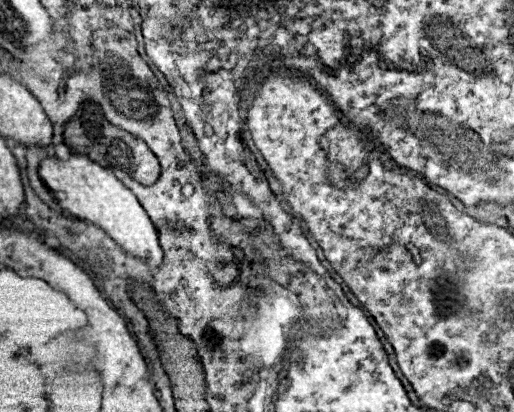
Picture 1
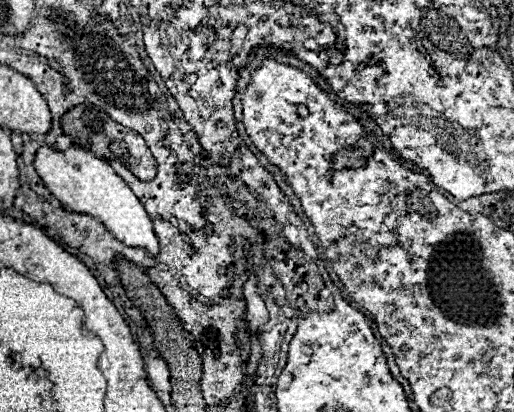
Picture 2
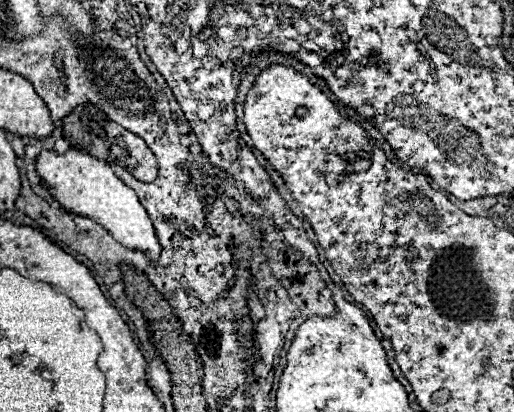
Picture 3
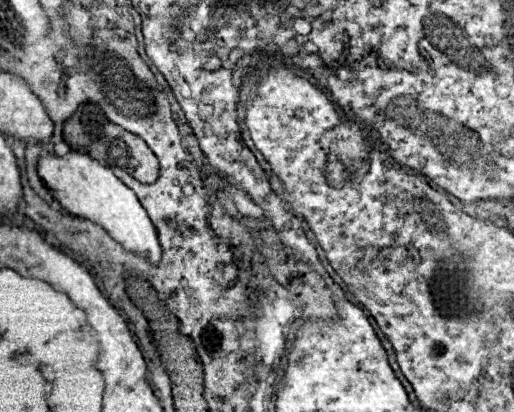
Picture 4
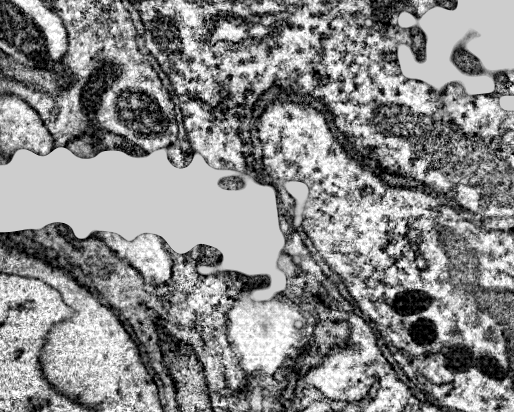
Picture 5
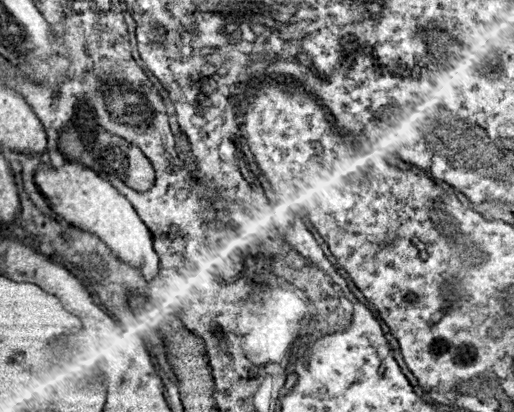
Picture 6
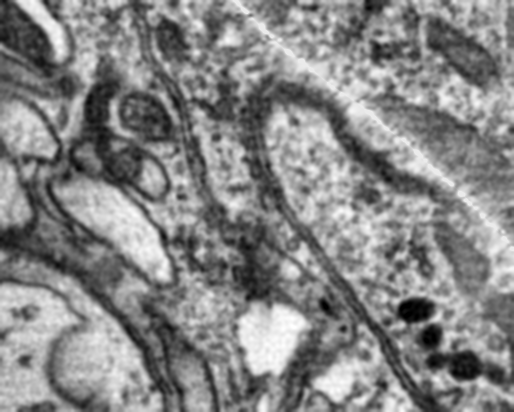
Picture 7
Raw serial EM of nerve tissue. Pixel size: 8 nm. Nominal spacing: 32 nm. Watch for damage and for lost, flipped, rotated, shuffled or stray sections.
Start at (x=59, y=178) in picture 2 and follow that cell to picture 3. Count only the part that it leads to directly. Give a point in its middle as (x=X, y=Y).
(x=83, y=185)

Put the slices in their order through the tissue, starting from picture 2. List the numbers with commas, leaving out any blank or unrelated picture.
2, 3, 4, 1, 6, 7, 5

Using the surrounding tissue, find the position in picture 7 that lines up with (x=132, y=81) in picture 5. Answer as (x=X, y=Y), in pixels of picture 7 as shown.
(x=138, y=88)

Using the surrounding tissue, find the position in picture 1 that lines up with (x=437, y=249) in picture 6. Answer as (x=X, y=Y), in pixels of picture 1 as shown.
(x=431, y=254)

